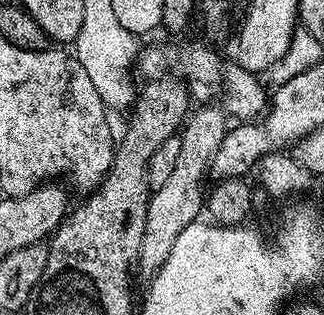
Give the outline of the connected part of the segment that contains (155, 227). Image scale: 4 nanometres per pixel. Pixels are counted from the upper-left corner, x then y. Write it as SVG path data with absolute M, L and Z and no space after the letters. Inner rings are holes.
M201 105L186 118L180 132L179 157L175 161L175 170L163 185L159 185L150 194L147 205L147 225L143 229L143 241L139 249L137 266L140 274L146 277L156 275L167 261L171 249L175 249L175 241L187 225L198 222L202 218L203 208L207 203L207 182L205 175L210 174L209 166L219 153L219 145L223 145L223 137L231 126L230 116L220 105ZM197 111L197 112L196 112Z

